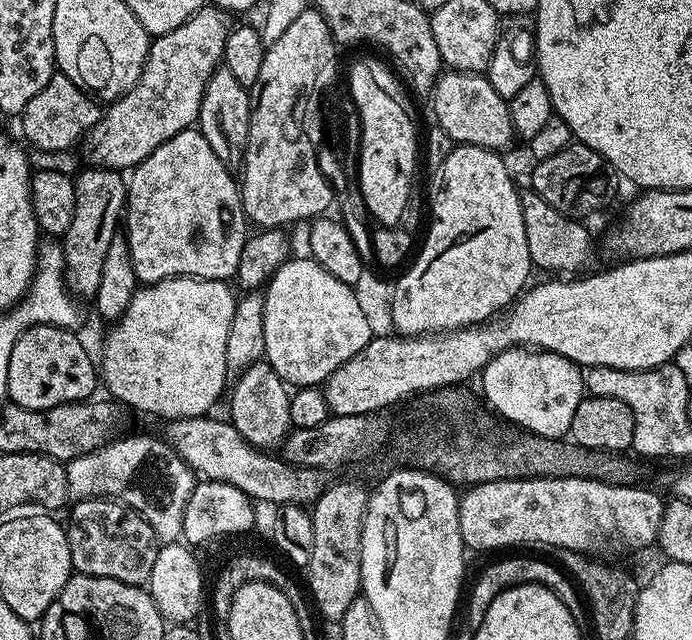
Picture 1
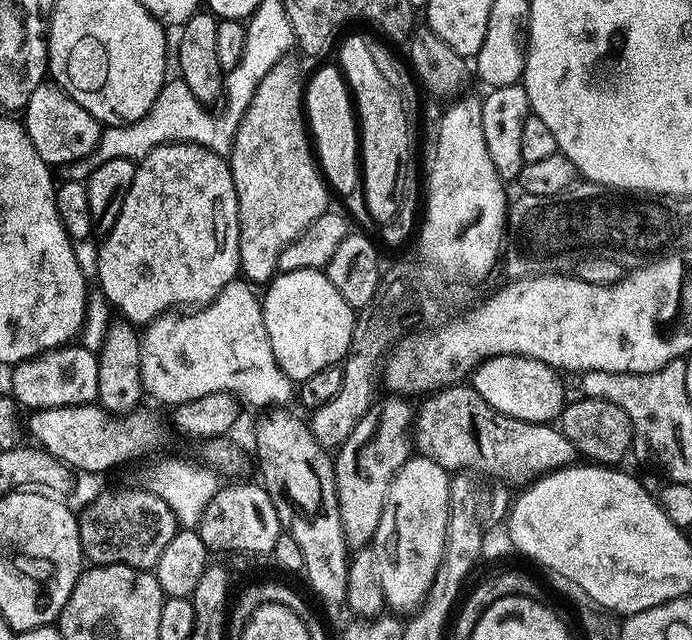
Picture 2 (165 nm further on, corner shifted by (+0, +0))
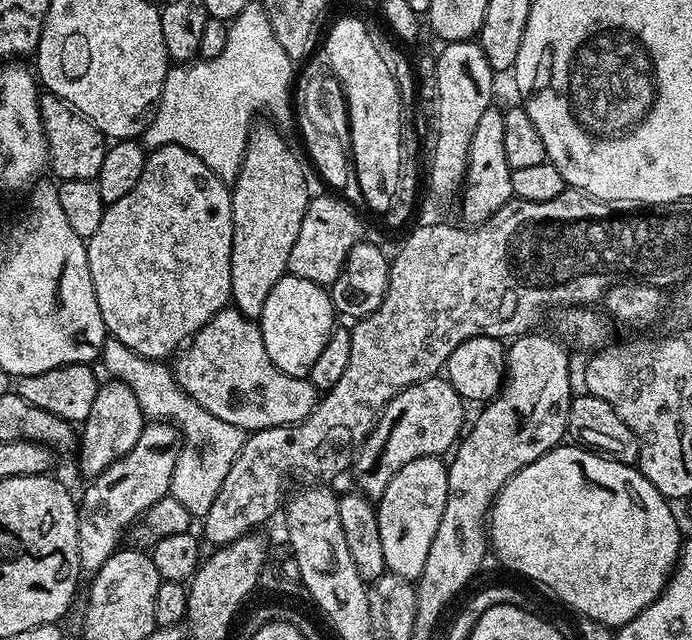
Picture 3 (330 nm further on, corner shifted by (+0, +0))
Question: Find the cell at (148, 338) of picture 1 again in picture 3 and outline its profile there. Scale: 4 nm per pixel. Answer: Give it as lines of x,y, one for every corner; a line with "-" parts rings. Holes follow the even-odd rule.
235,307
223,308
213,320
206,322
206,326
202,326
192,337
187,348
188,353
174,365
175,378
197,409
222,418
222,422
230,422
245,430
295,425
305,420
316,408
318,390
311,380
279,372
266,354
259,323
241,315

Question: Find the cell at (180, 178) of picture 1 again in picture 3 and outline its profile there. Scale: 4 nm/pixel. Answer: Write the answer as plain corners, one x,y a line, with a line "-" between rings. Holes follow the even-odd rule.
167,144
155,149
145,159
144,173
138,178
138,186
126,194
126,198
118,198
118,202
107,205
104,210
102,222
93,236
87,237
88,265
90,266
90,278
94,282
94,294
98,298
98,310
102,310
105,329
110,336
122,342
130,350
138,355
148,357
151,360
163,361
170,355
180,343
191,341
192,337
200,331
206,322
210,322
223,308
229,307
232,299
232,287
230,286
230,254
232,253
232,193
229,185
219,180
212,173
210,166
202,162
190,150
186,150
177,144

